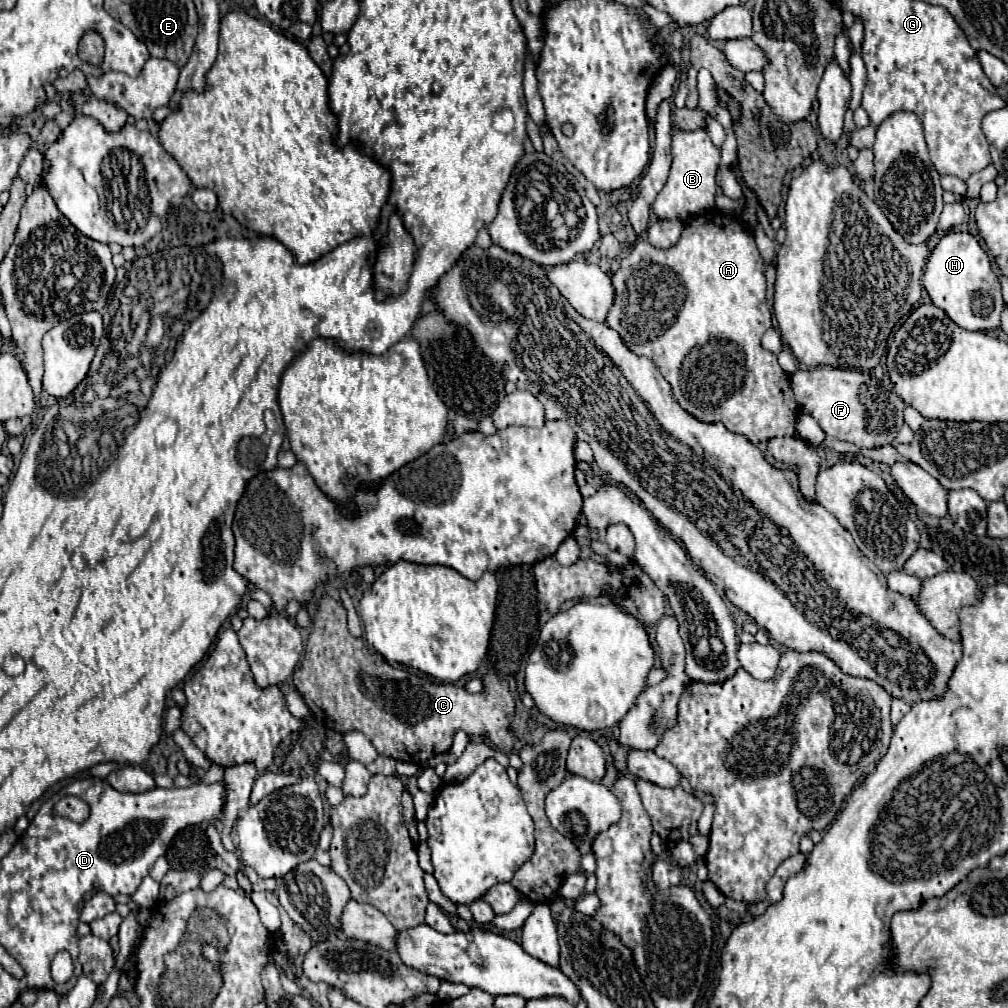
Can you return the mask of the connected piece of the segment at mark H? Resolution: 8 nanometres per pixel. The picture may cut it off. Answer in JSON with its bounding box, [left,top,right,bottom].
[923,231,1003,331]

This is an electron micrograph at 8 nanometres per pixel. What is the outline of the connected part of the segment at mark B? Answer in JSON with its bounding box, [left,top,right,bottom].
[651,127,721,221]

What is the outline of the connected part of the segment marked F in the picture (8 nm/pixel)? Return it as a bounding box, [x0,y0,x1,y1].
[791,365,903,449]

